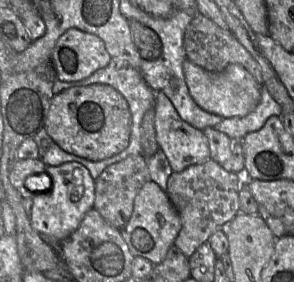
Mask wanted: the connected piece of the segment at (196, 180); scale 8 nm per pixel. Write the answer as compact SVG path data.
M211 158L204 163L189 166L181 172L173 172L170 175L166 193L180 217L182 225L175 239L175 245L186 257L190 258L203 243L207 243L216 230L225 230L226 226L240 212L239 193L243 184L246 185L245 176L246 168L238 173L229 172Z

